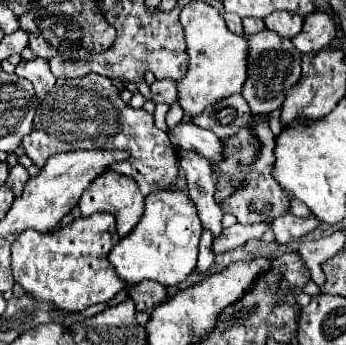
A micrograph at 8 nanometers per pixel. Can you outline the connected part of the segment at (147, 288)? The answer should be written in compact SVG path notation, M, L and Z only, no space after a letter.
M143 280L131 288L131 298L135 302L137 312L149 312L157 304L163 304L167 300L167 288L153 280Z

